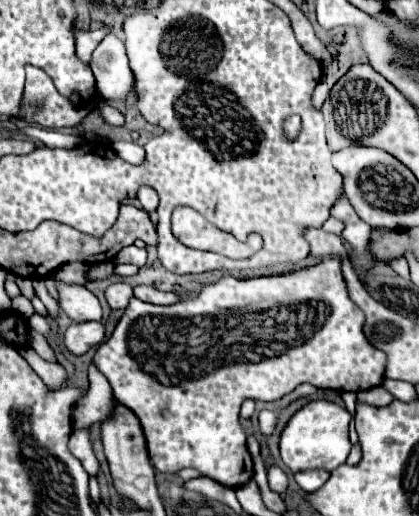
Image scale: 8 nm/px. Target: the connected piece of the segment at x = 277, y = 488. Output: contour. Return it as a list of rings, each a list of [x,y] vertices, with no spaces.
[[[270,466],[270,470],[268,470],[268,484],[270,484],[270,488],[274,492],[282,494],[288,488],[288,478],[286,478],[286,474],[278,466]]]

